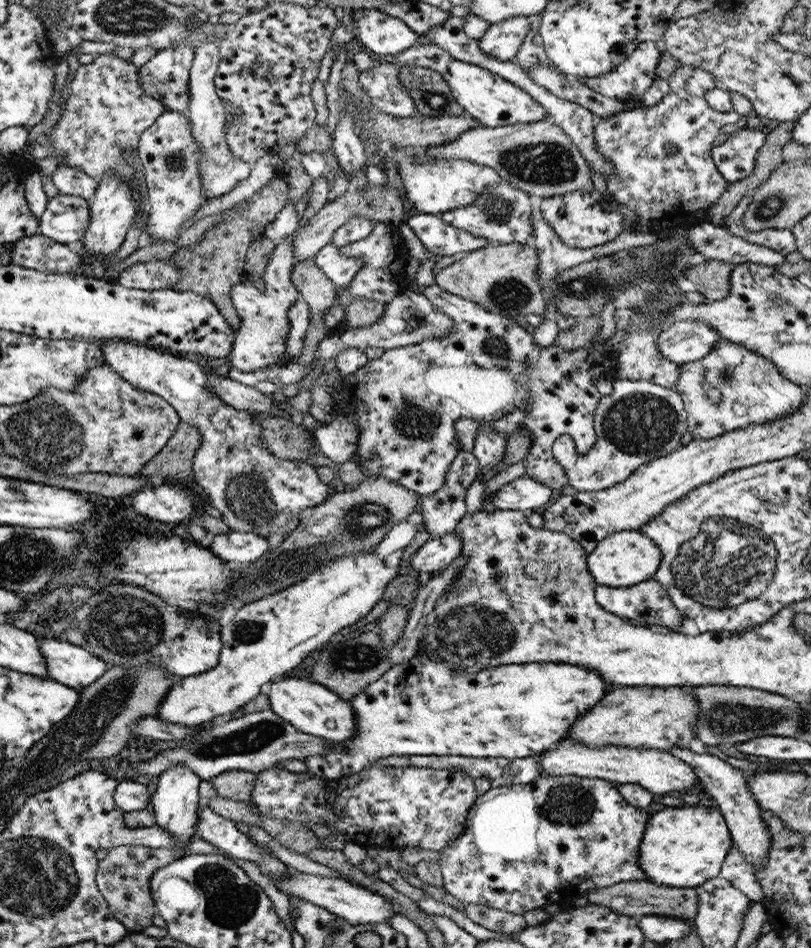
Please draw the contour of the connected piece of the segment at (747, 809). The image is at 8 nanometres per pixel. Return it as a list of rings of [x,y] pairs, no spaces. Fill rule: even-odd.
[[[688,747],[673,748],[670,751],[682,762],[688,763],[688,766],[692,768],[701,781],[704,790],[716,800],[727,824],[733,844],[746,856],[746,862],[749,862],[753,868],[763,867],[767,861],[771,836],[761,817],[759,804],[752,797],[752,794],[748,792],[748,786],[746,786],[748,777],[745,772],[734,768],[730,763],[708,752],[698,754]]]

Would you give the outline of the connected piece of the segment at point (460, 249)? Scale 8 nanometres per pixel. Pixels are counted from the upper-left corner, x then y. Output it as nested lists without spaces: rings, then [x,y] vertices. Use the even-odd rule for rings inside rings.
[[[417,213],[405,222],[428,252],[438,256],[461,256],[490,246],[490,241],[445,224],[440,215]]]

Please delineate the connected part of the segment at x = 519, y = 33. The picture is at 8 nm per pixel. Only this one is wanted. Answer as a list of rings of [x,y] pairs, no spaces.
[[[511,16],[490,28],[479,40],[481,51],[498,60],[514,60],[531,25],[531,16]]]

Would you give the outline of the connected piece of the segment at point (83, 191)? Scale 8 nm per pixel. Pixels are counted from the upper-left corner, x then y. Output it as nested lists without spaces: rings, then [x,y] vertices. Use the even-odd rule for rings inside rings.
[[[70,166],[58,167],[53,173],[52,179],[54,185],[60,191],[61,194],[66,194],[68,196],[78,196],[78,198],[89,202],[94,198],[99,182],[90,178],[76,170],[76,168],[70,168]]]

